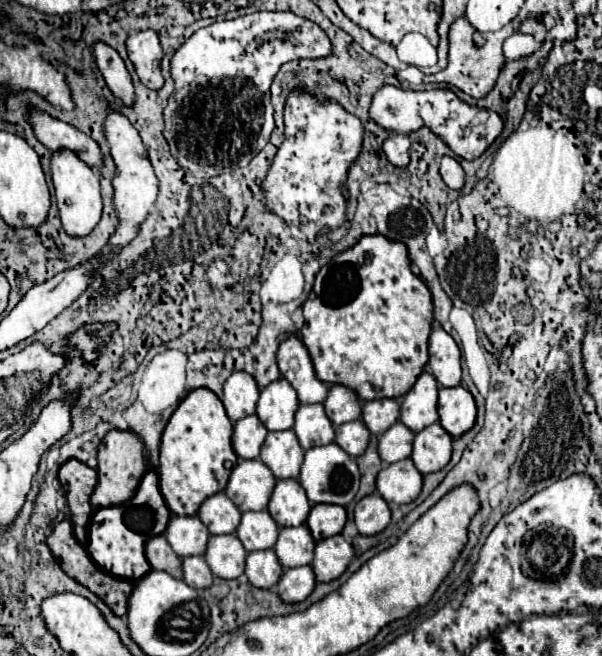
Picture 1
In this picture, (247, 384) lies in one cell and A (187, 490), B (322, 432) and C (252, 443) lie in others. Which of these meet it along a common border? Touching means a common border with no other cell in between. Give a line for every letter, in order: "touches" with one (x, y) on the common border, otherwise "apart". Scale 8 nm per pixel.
A: touches (226, 411)
B: apart
C: touches (244, 416)

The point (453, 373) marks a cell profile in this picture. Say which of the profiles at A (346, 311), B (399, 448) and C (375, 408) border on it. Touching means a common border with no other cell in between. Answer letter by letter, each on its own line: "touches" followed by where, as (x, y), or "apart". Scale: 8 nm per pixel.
A: touches (428, 345)
B: apart
C: apart

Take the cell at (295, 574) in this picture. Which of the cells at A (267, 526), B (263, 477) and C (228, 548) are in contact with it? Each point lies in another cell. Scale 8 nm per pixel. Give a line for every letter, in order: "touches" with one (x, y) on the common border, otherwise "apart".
A: apart
B: apart
C: apart

